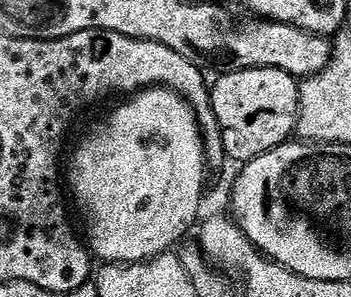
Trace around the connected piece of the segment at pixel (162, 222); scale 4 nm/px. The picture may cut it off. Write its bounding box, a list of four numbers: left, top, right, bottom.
[66,86,206,264]

